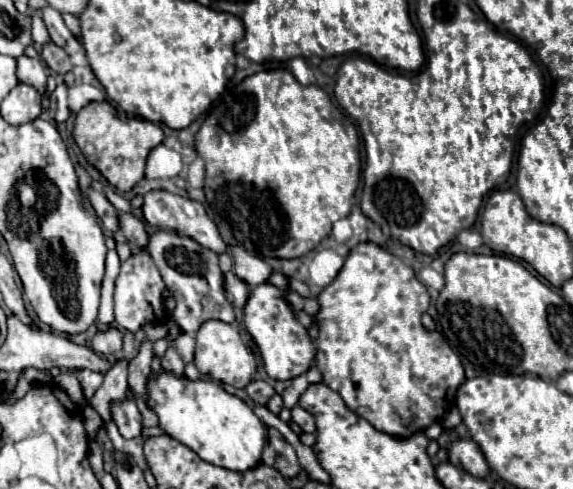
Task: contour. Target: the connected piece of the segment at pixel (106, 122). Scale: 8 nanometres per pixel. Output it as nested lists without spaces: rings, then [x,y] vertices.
[[[107,101],[89,103],[75,117],[73,137],[87,161],[117,189],[131,191],[145,177],[145,161],[153,147],[163,141],[163,131],[159,125],[145,119],[127,119],[121,121],[115,107]]]

